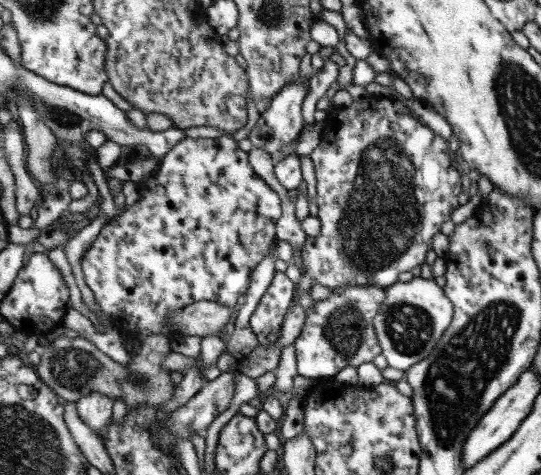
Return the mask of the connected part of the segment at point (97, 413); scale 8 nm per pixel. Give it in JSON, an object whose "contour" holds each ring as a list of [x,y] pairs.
{"contour":[[[94,391],[76,404],[80,418],[103,438],[108,431],[110,421],[112,421],[113,399],[100,391]]]}

